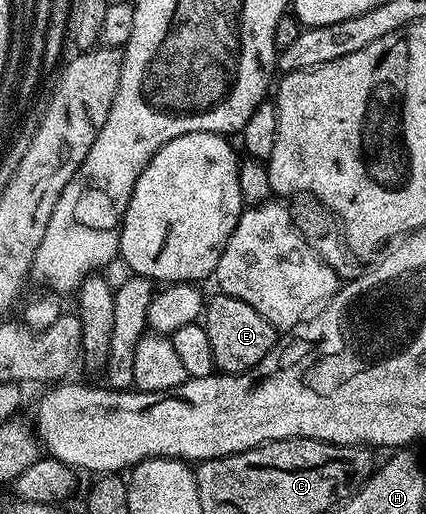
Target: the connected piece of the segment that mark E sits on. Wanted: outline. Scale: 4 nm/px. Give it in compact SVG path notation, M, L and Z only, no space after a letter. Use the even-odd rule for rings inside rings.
M223 292L217 296L207 300L204 310L204 324L208 331L208 343L212 343L215 366L226 375L241 375L250 369L257 369L260 362L274 352L276 331L272 323L268 323L260 311L252 311L252 307L240 299Z

